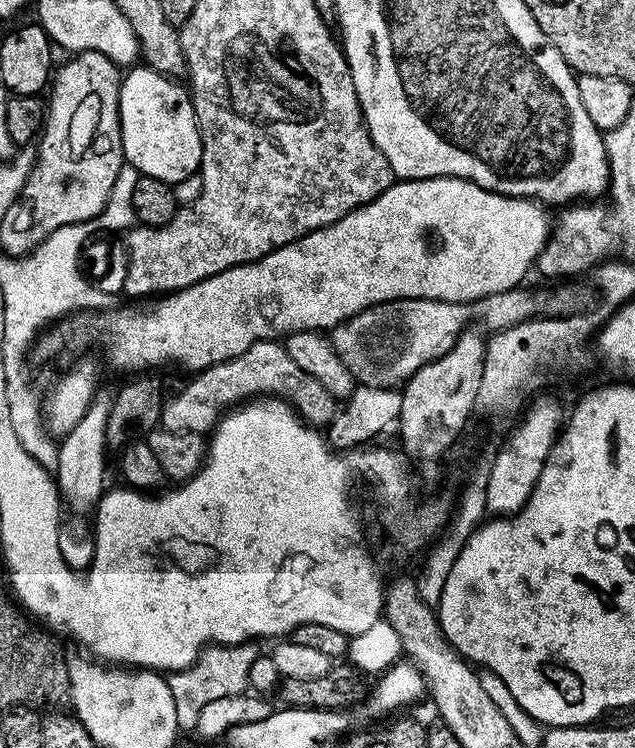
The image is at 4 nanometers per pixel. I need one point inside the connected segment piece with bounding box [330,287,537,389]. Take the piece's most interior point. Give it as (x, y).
(383, 346)

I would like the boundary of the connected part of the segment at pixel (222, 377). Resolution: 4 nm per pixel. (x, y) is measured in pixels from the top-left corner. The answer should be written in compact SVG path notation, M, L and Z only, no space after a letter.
M260 340L250 346L250 350L221 364L204 368L191 379L177 396L169 395L165 399L160 424L166 430L211 433L225 412L260 397L287 400L301 420L317 430L327 429L338 415L337 397L331 396L318 378L310 378L310 374L306 374L306 370L302 370L302 366L298 366L290 354L286 354L283 343L276 340Z

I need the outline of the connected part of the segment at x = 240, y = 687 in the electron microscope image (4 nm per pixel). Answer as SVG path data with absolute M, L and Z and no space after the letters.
M248 641L240 645L207 645L201 649L199 658L190 667L167 675L181 729L195 729L200 711L213 700L241 696L249 689L250 666L262 654L260 647L259 641Z

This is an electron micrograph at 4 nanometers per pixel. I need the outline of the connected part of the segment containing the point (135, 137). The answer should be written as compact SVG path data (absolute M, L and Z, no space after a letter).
M147 66L129 67L120 81L120 137L125 161L133 164L140 175L164 180L173 186L182 178L197 175L202 158L202 142L196 111L189 89L181 84Z

